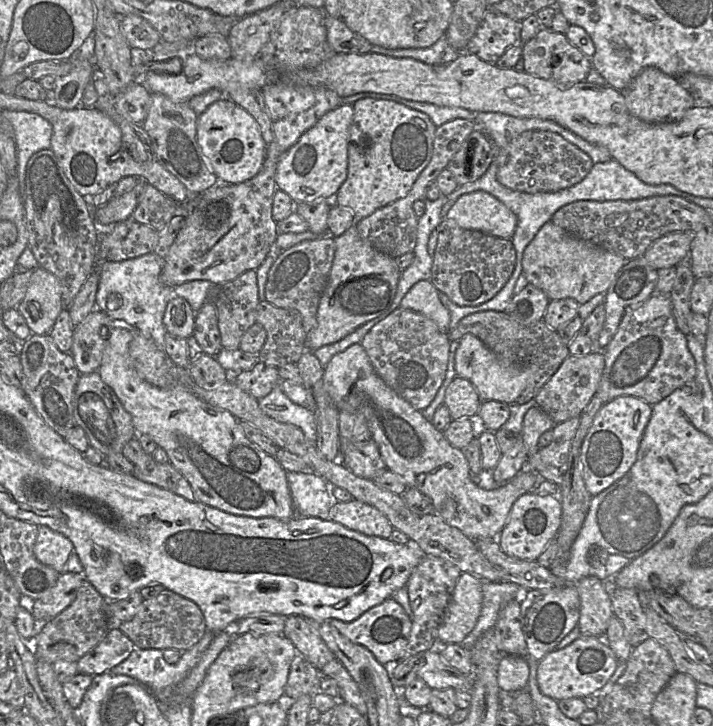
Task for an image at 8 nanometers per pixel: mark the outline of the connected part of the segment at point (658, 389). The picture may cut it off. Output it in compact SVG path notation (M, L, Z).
M654 293L622 317L616 333L601 350L605 366L596 394L603 404L619 396L633 396L654 405L674 390L691 382L696 373L695 360L684 335L672 315L672 304L665 294Z

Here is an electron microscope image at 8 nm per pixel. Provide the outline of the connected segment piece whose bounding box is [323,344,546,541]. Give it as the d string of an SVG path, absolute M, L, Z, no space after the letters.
M354 344L334 355L324 367L323 382L339 411L365 417L371 439L377 444L386 468L400 477L407 488L416 488L428 496L433 502L434 514L472 541L497 540L514 502L546 481L535 471L524 469L496 489L478 487L471 479L462 451L451 446L443 432L436 430L420 411L382 380L361 344Z

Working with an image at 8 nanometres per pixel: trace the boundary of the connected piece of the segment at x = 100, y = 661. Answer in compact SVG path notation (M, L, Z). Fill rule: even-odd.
M111 628L101 642L77 662L78 672L100 675L110 670L134 651L133 642L118 628Z

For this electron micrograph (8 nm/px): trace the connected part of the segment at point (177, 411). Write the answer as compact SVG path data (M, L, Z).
M128 324L114 325L104 348L98 372L102 381L116 394L124 409L131 415L138 434L148 435L158 447L165 450L169 462L189 482L197 502L224 512L252 518L276 518L288 520L296 517L287 471L274 456L270 456L253 444L229 411L212 407L181 386L159 388L139 377L129 355L133 331Z

